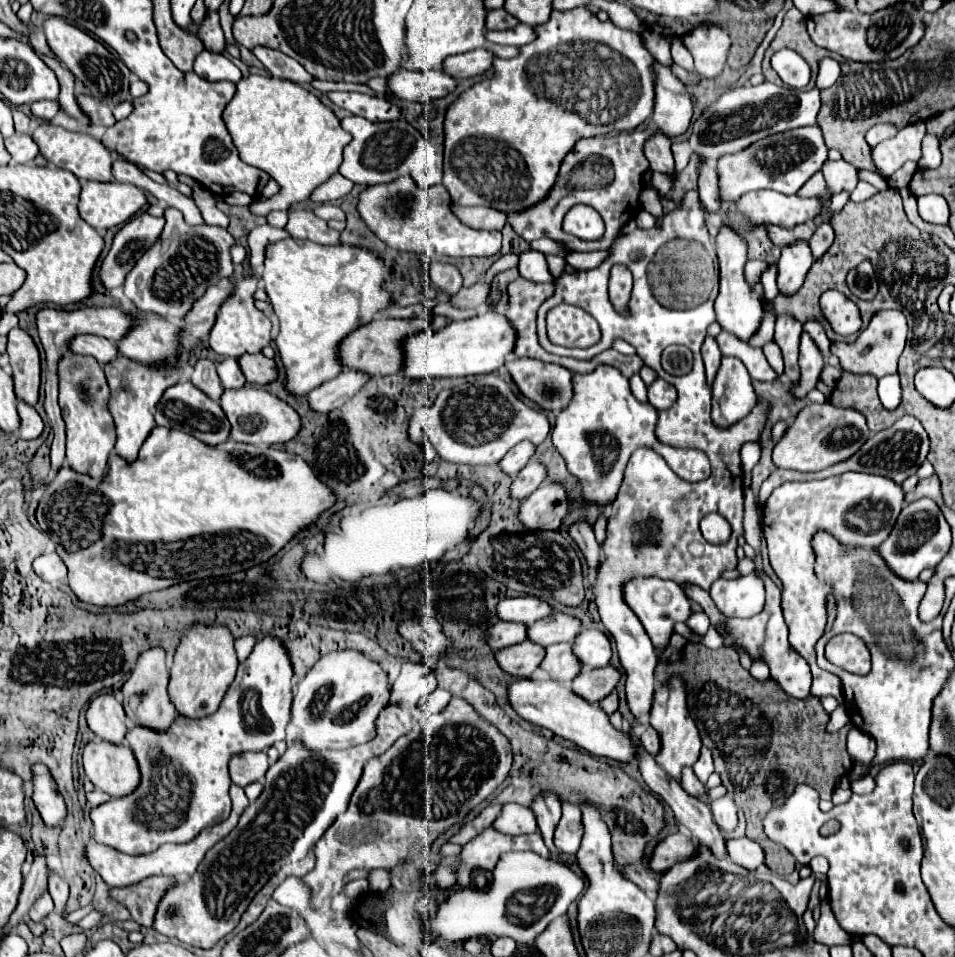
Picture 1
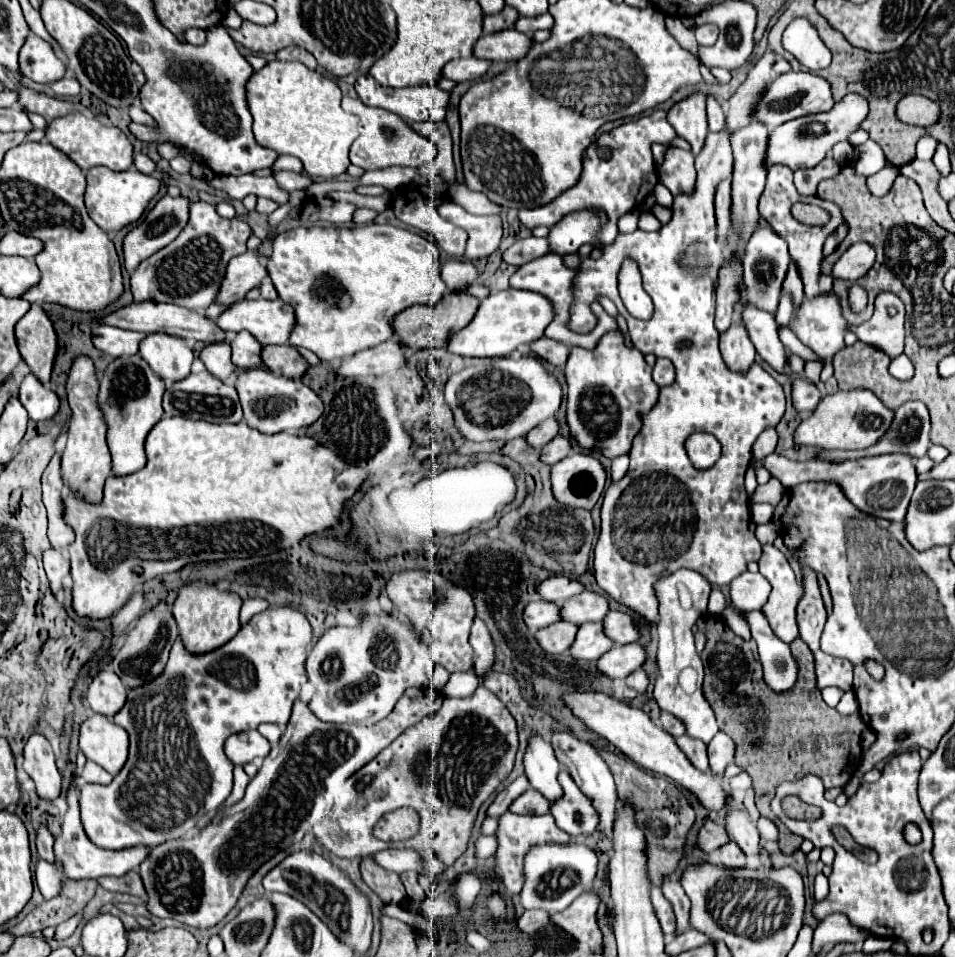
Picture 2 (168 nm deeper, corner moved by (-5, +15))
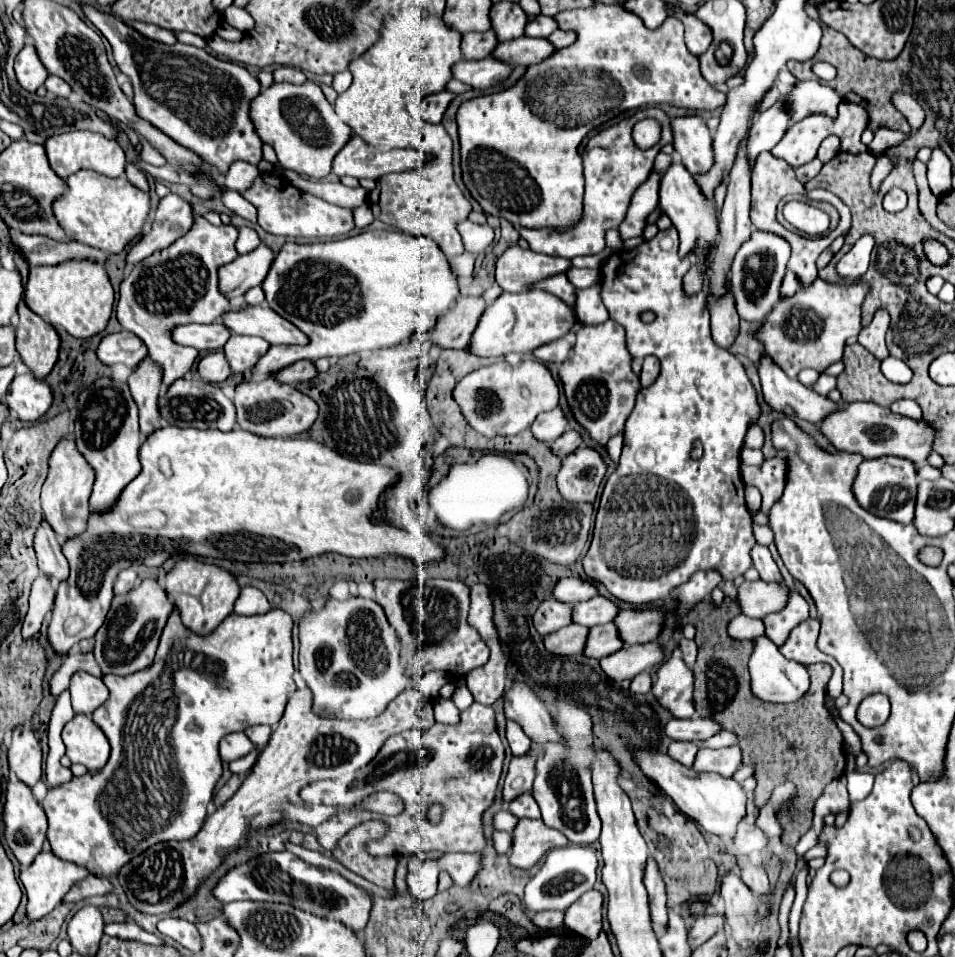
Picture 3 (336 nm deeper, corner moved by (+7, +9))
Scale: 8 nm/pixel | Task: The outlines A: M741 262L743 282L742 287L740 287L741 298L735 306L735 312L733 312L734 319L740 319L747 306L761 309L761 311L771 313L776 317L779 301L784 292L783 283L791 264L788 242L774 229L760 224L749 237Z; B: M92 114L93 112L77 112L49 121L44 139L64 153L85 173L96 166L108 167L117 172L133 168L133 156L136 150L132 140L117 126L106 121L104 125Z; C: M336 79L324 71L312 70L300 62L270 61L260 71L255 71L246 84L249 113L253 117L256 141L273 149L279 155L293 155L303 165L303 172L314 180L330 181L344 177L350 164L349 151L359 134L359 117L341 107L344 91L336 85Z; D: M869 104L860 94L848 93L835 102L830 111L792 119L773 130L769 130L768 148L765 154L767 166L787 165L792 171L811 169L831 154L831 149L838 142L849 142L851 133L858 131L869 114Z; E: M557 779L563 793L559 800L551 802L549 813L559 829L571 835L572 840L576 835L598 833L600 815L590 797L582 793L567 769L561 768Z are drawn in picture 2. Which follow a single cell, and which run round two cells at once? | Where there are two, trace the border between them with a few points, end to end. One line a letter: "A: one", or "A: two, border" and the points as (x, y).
A: one
B: one
C: one
D: one
E: one

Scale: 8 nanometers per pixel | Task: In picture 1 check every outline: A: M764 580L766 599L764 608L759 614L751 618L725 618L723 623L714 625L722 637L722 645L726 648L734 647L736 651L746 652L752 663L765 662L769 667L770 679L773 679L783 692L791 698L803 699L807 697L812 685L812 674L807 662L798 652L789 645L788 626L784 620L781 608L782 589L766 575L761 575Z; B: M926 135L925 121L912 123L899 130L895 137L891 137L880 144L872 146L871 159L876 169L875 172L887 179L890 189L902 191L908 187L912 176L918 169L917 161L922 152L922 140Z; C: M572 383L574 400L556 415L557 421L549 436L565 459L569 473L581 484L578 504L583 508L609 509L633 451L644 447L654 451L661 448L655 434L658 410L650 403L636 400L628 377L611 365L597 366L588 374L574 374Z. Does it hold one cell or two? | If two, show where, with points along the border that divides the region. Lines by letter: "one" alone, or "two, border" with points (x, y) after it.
A: one
B: two, border (916, 162), (908, 160), (887, 178)
C: one

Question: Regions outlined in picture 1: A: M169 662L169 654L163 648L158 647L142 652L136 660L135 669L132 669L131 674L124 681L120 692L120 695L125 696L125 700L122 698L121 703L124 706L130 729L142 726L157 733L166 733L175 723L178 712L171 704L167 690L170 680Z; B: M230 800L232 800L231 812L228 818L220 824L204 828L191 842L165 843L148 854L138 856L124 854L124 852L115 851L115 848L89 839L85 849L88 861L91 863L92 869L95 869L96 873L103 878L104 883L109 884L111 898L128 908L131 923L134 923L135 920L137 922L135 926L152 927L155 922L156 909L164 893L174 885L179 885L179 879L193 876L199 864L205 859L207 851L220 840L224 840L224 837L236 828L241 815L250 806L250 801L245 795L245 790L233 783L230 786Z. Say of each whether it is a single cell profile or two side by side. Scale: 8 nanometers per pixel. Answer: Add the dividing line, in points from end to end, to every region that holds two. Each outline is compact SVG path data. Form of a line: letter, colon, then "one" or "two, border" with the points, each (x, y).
A: one
B: two, border (179, 878), (175, 876), (148, 875), (126, 886), (110, 887)

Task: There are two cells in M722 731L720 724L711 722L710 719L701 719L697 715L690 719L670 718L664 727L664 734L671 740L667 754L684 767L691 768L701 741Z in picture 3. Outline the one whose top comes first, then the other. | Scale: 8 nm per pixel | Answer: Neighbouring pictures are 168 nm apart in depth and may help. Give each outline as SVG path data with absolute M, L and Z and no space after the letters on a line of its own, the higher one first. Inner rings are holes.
M694 715L690 719L670 718L665 724L664 734L670 740L677 742L693 742L701 744L701 741L713 737L714 734L722 732L720 724L711 722L710 719L701 719Z
M671 740L667 754L684 767L691 768L694 765L699 748L700 745L697 743Z

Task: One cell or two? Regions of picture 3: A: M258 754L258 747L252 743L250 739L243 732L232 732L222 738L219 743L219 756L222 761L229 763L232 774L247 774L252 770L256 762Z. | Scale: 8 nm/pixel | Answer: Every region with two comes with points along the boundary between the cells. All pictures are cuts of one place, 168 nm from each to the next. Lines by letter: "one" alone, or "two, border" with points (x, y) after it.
A: two, border (257, 751), (252, 751), (229, 763)

